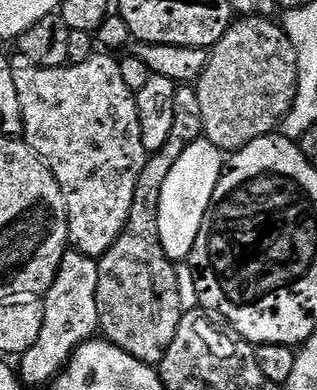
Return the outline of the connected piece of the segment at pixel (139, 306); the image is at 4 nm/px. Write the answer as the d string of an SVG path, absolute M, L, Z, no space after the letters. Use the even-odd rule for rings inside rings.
M185 84L175 96L175 125L167 144L159 148L157 154L146 161L139 180L135 184L135 200L131 206L129 219L115 244L102 254L99 268L99 330L104 341L117 346L123 352L135 356L135 360L156 367L163 360L175 332L179 328L182 309L179 298L174 263L169 263L165 255L166 243L161 241L161 229L157 223L159 212L159 192L167 180L167 172L175 168L175 160L183 156L183 148L204 135L203 116L199 108L199 96L192 85Z

